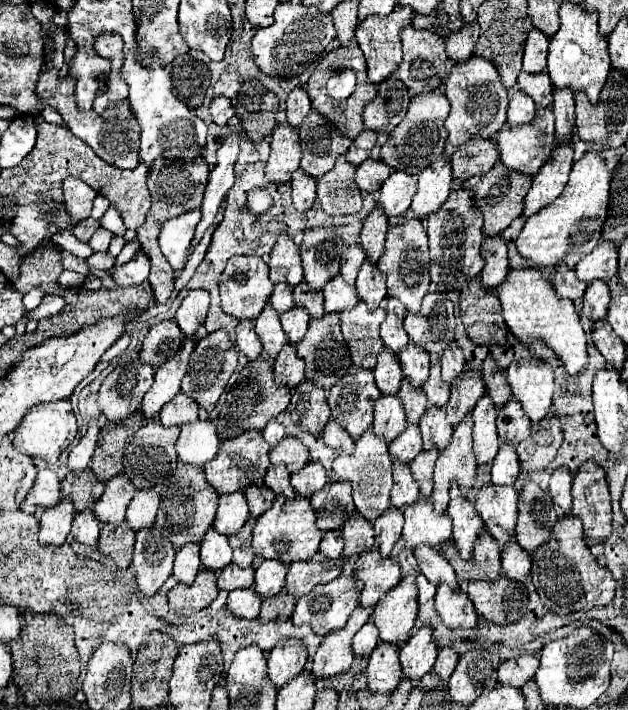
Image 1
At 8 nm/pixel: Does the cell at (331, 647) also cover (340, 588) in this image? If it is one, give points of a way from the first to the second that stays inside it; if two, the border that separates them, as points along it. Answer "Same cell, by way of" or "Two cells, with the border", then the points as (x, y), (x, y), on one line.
Two cells, with the border (325, 637), (336, 630), (340, 630), (340, 628), (344, 628), (352, 612), (359, 605)

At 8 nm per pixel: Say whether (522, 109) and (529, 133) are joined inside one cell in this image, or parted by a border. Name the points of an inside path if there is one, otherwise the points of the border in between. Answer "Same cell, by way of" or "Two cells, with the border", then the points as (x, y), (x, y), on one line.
Two cells, with the border (506, 125), (512, 127), (529, 124), (530, 122), (532, 122), (532, 120), (534, 120), (537, 108)

